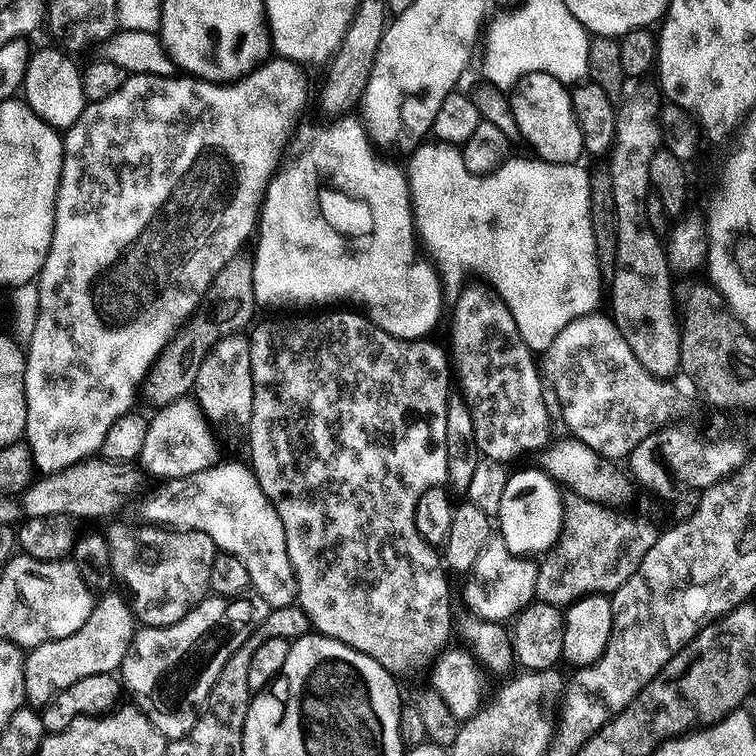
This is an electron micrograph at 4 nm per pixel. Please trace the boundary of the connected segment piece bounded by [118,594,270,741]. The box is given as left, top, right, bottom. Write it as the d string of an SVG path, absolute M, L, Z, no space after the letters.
M255 594L235 598L209 595L178 622L161 628L141 627L132 637L126 658L118 669L119 679L131 703L158 731L165 741L182 740L192 733L200 713L205 711L210 690L222 674L222 666L266 622L268 603Z

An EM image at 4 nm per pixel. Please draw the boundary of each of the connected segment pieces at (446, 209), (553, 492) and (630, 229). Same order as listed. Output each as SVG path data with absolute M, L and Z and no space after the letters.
M421 142L411 149L412 156L406 163L408 186L412 191L412 210L416 217L416 230L419 239L425 247L430 246L431 257L434 259L445 293L452 294L465 283L467 276L481 276L483 283L500 297L505 306L514 314L514 326L518 326L518 334L522 334L522 342L532 349L533 353L540 354L554 342L557 334L566 330L572 322L583 316L591 316L597 311L600 304L600 283L602 277L598 270L598 258L594 250L594 226L592 225L592 182L593 177L583 168L583 163L551 164L548 160L533 158L534 160L516 160L509 158L500 168L488 172L485 176L474 174L466 170L464 153L455 144L439 142Z
M522 468L509 473L496 517L499 537L515 556L534 558L550 552L564 528L563 491L544 469Z
M632 104L629 108L621 107L616 113L616 142L610 153L612 169L612 193L614 194L614 210L618 222L618 258L616 269L610 278L612 284L612 310L610 317L618 326L622 338L634 350L634 358L642 362L647 372L661 378L672 378L675 372L681 371L680 366L680 325L678 323L678 308L672 304L672 276L673 269L668 262L668 253L665 245L658 237L657 229L650 226L648 211L650 197L653 195L650 182L650 162L654 154L661 151L662 133L657 113L652 112L648 104Z

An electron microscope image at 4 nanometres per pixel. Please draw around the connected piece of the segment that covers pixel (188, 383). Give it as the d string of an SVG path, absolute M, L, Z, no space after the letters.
M241 254L235 256L214 278L214 282L204 296L202 307L161 352L143 382L143 399L145 396L153 404L153 409L159 410L164 405L171 404L191 393L196 387L198 370L207 358L208 351L222 336L243 333L253 323L252 315L255 312L258 312L258 305L254 298L252 261L247 255Z

